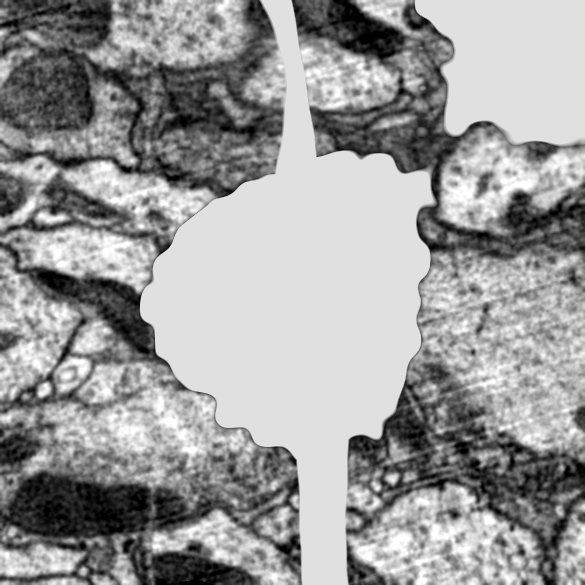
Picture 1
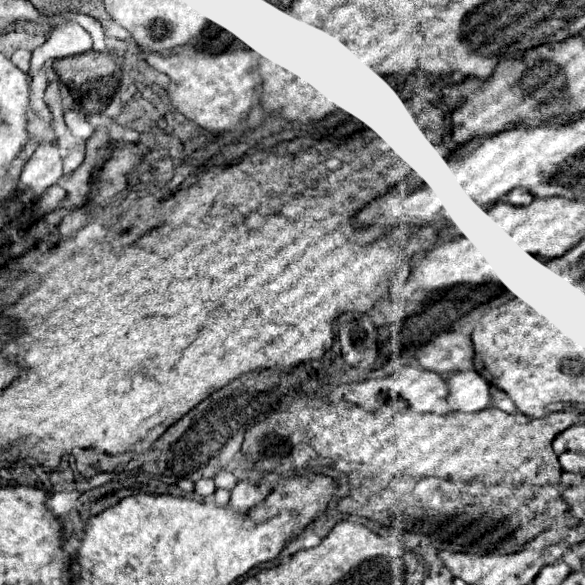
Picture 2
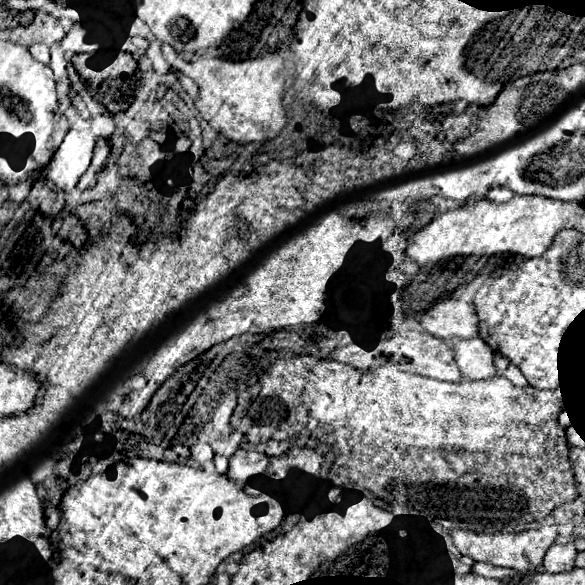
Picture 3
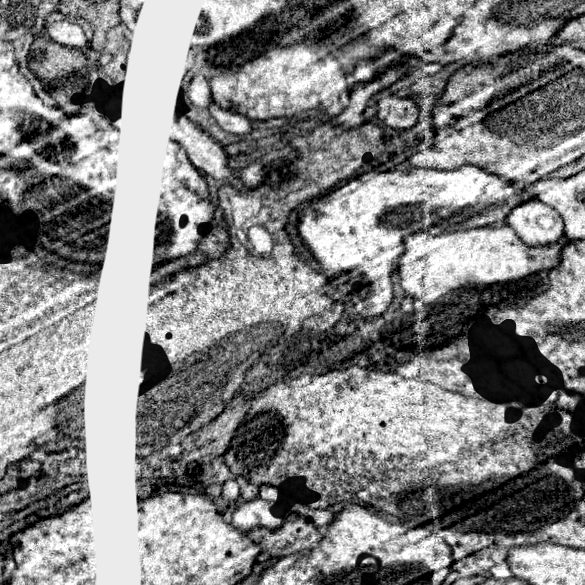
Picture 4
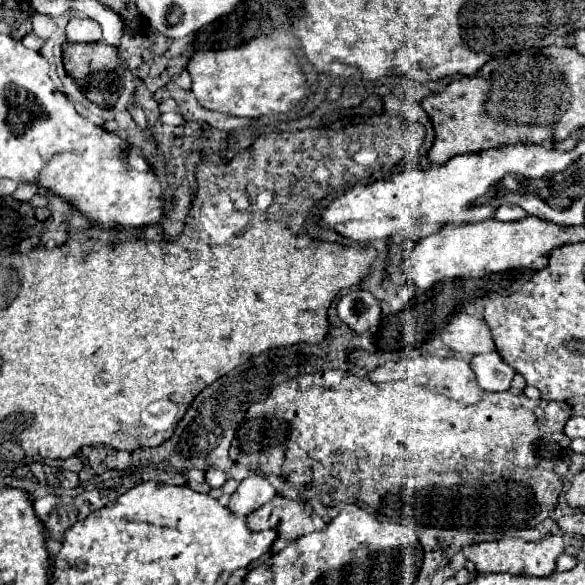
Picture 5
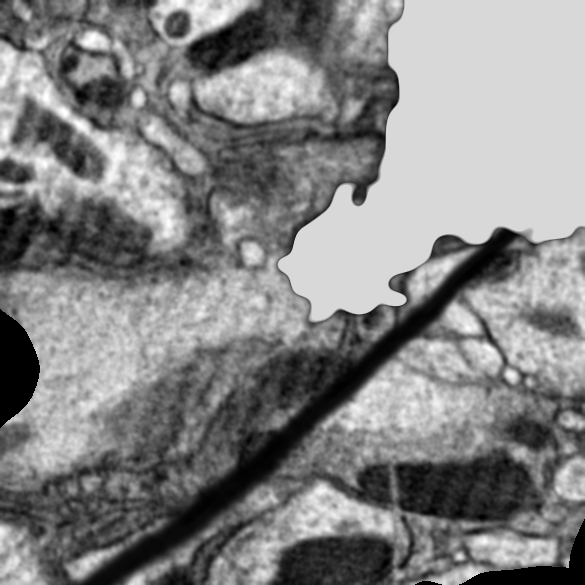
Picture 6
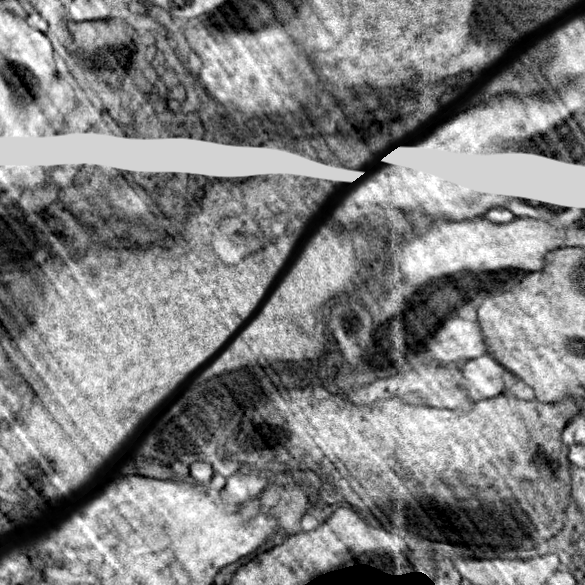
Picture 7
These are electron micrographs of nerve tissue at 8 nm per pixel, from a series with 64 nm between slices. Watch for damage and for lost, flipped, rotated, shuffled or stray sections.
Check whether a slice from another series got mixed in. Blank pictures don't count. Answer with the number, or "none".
none

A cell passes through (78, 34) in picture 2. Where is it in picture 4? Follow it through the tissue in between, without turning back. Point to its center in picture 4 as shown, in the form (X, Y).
(69, 33)

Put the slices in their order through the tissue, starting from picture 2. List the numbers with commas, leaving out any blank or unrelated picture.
2, 3, 7, 5, 1, 6, 4

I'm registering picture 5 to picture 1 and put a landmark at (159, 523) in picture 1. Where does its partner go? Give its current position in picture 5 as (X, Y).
(401, 520)

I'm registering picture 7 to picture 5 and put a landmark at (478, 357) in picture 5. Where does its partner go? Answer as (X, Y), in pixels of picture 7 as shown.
(472, 362)

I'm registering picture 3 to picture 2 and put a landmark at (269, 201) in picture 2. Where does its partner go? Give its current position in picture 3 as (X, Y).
(283, 217)

